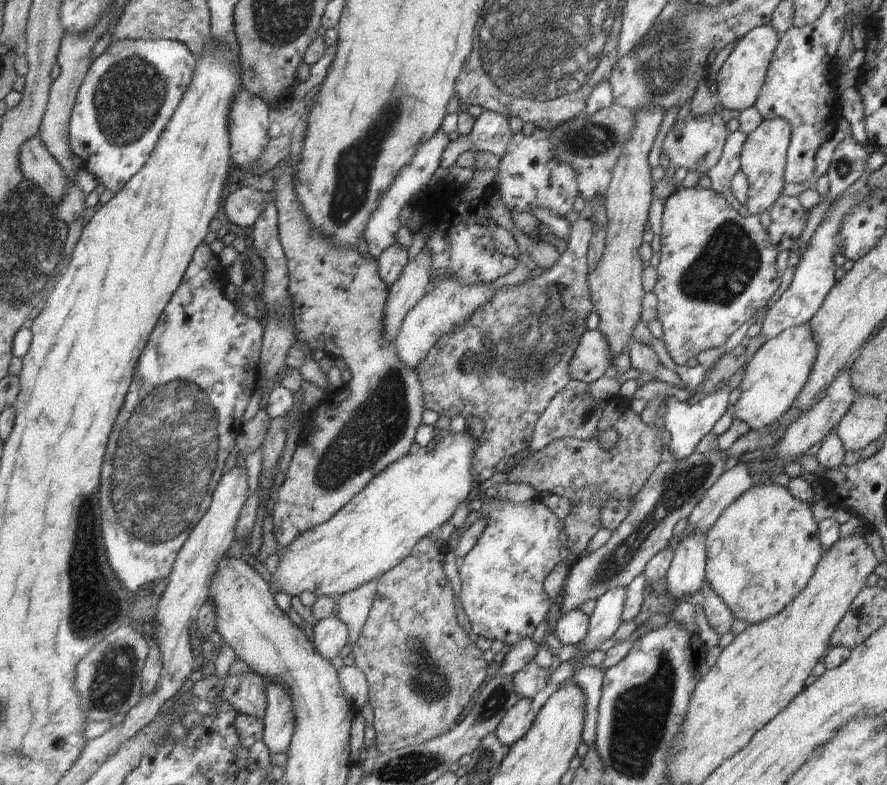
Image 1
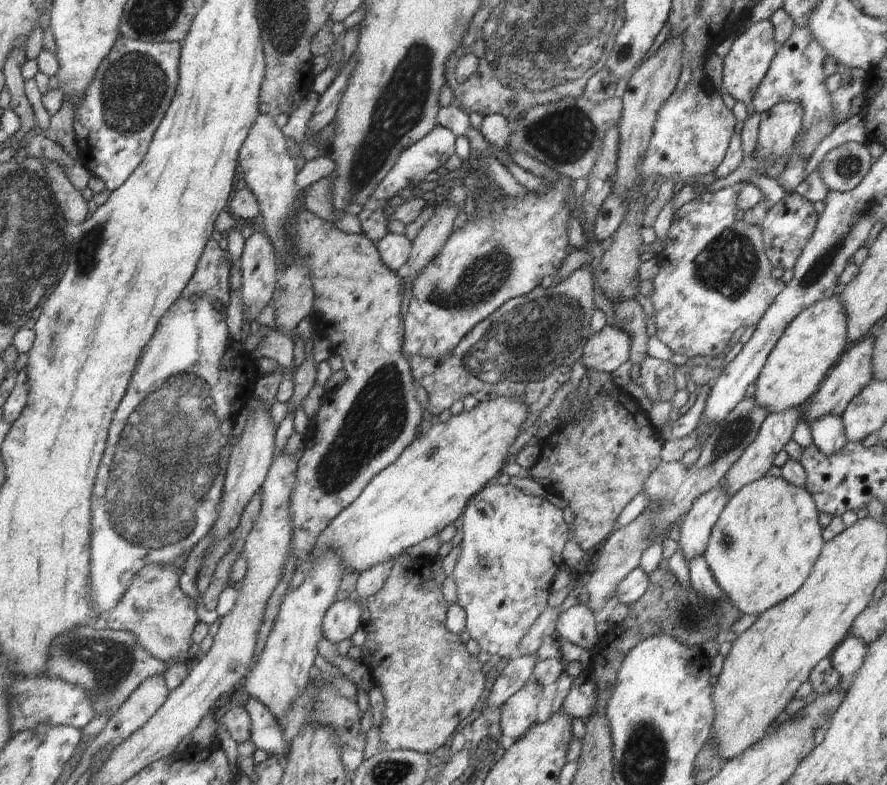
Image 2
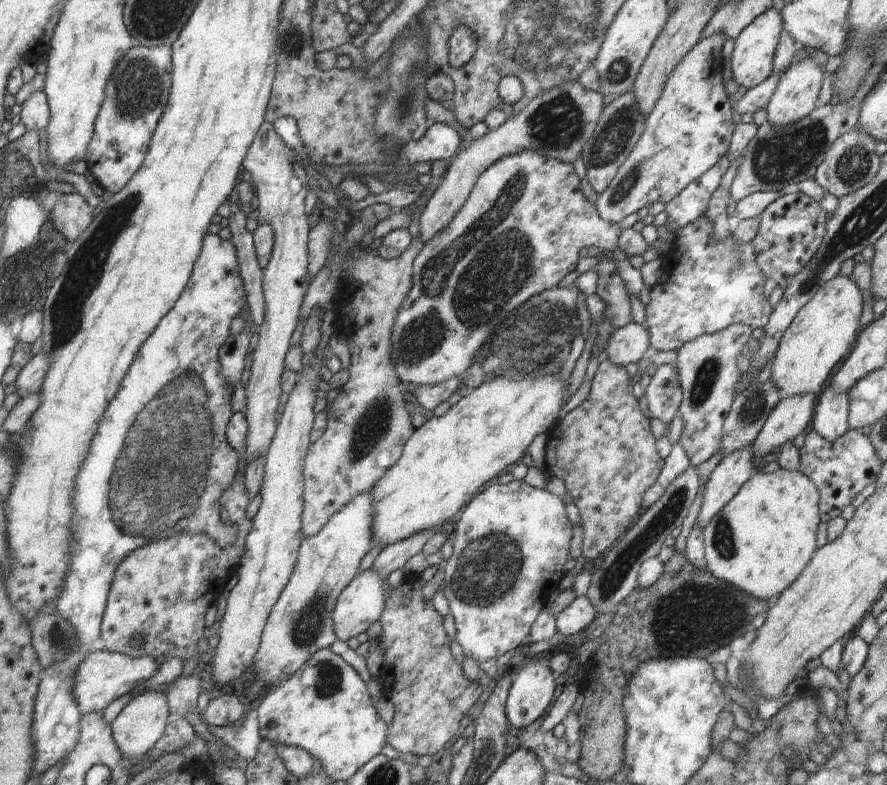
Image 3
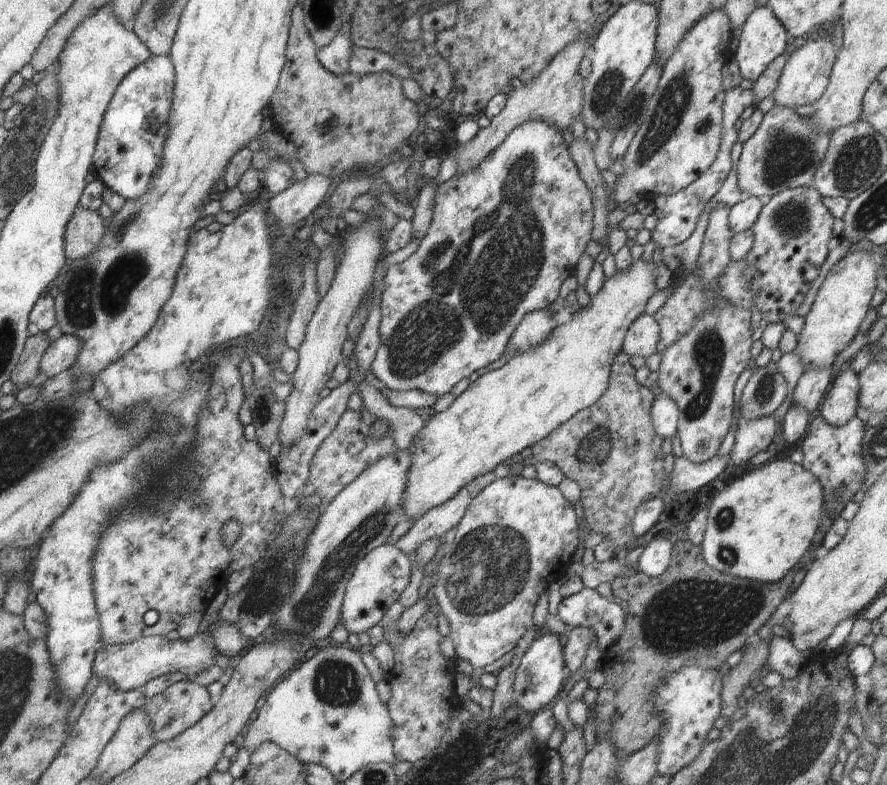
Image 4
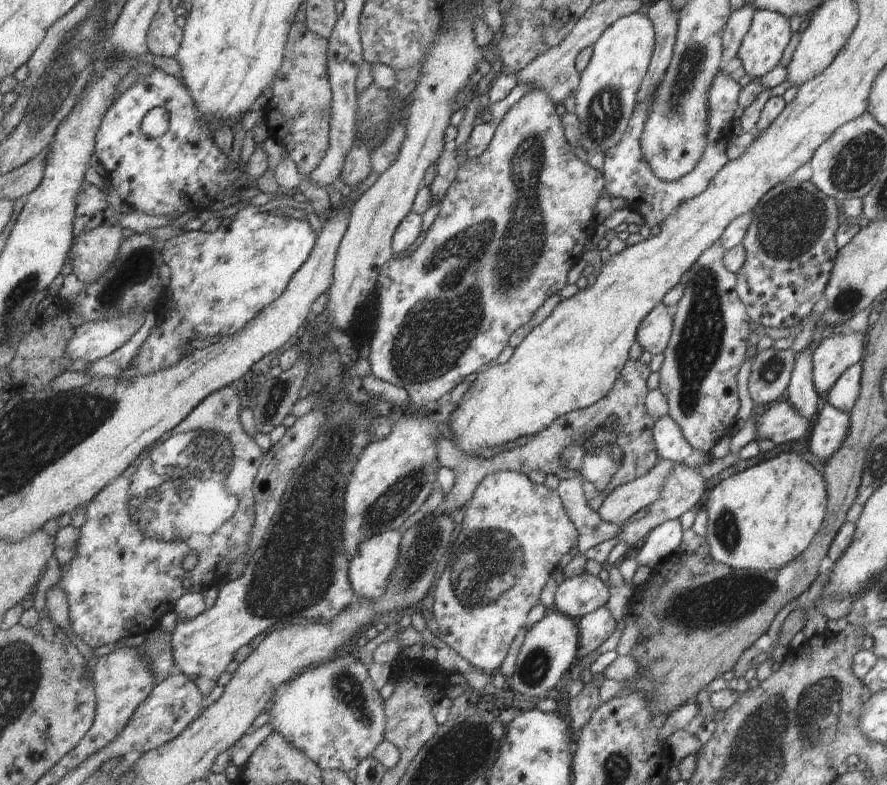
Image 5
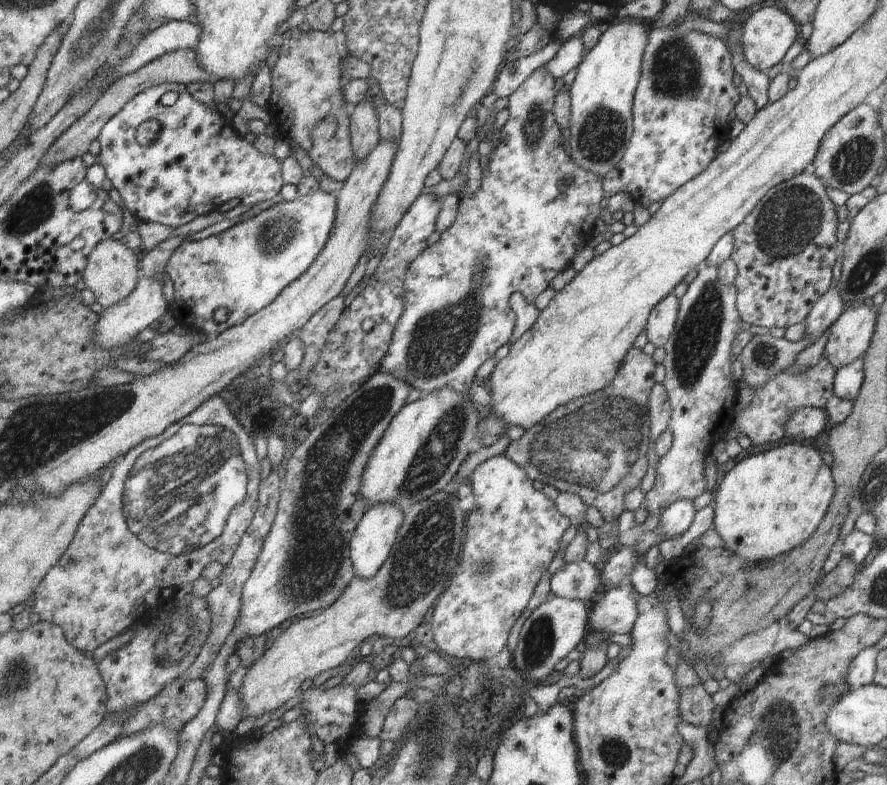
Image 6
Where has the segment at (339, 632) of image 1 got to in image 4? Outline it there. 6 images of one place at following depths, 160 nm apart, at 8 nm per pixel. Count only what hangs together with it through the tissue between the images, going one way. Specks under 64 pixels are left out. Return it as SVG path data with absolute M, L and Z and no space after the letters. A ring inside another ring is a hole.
M380 545L371 550L356 566L345 586L344 601L341 604L341 623L349 634L360 634L380 625L392 603L399 600L410 582L410 568L413 559L398 547Z

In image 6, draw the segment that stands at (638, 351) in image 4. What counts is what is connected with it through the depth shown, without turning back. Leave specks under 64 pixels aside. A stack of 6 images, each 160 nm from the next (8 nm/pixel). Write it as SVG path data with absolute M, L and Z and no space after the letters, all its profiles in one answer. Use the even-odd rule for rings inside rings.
M670 293L652 308L645 329L655 348L663 347L674 332L679 306L679 298Z

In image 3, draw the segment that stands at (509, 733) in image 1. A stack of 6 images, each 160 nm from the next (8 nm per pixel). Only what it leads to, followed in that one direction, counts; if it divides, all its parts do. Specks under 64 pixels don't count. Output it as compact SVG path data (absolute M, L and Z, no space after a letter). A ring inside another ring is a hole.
M544 654L525 659L520 666L514 667L511 671L514 676L505 702L505 715L510 725L521 729L531 726L550 706L550 702L554 700L554 680L556 678L549 667L548 656L544 658Z

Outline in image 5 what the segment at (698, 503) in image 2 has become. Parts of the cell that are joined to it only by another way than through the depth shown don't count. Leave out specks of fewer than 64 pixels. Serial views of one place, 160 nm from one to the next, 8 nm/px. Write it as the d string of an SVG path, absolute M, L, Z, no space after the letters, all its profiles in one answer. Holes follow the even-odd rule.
M780 400L755 418L756 441L767 439L776 446L806 434L809 420L802 418L786 400Z

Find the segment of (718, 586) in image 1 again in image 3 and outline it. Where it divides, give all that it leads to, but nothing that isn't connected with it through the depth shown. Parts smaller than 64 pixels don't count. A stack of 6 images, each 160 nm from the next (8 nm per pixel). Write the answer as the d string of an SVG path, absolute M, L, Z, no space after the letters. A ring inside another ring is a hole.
M782 468L766 474L756 472L703 528L707 570L716 578L738 587L752 598L761 601L770 598L770 601L773 601L801 575L810 562L817 549L816 534L820 521L819 492L804 473Z

